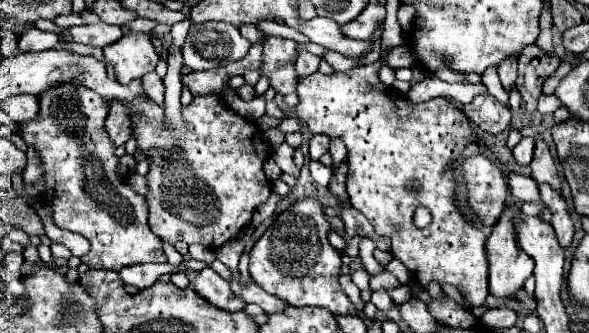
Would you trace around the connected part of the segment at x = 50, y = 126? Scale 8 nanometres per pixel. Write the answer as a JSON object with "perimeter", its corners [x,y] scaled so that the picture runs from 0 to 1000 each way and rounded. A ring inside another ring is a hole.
{"perimeter":[[[109,249],[88,261],[68,285],[68,333],[65,351],[51,369],[34,375],[31,411],[61,453],[75,508],[75,592],[88,622],[92,676],[102,688],[136,700],[153,730],[153,760],[139,772],[139,790],[153,808],[187,808],[204,814],[214,796],[231,790],[282,790],[282,766],[272,718],[258,706],[251,682],[251,604],[244,586],[231,580],[214,532],[204,520],[204,489],[197,471],[197,435],[183,411],[177,387],[177,363],[183,351],[183,297],[163,285],[163,273],[129,255]]]}

